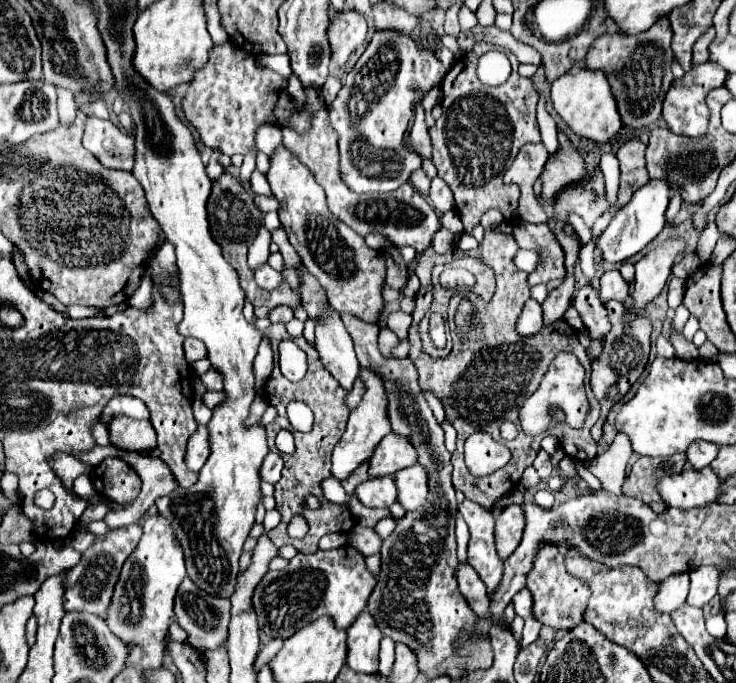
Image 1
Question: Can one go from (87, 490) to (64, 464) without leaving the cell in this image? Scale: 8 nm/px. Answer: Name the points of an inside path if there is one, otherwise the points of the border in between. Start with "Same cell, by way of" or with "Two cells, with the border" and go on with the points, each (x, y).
Two cells, with the border (79, 497), (77, 493), (75, 493), (75, 490), (73, 489), (74, 480), (77, 479), (79, 475), (90, 474)

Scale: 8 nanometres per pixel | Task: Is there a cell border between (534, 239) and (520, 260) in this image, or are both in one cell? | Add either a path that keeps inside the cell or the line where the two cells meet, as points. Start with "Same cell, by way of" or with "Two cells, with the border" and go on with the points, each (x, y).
Two cells, with the border (520, 248), (526, 250), (537, 250), (540, 255), (540, 261), (537, 265), (537, 268), (531, 274), (528, 274)

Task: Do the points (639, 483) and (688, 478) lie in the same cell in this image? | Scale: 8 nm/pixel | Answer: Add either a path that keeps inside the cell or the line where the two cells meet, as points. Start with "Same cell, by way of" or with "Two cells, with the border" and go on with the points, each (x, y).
Two cells, with the border (668, 508), (665, 504), (662, 504), (661, 497), (657, 493), (657, 481), (661, 477), (680, 473), (684, 469)

